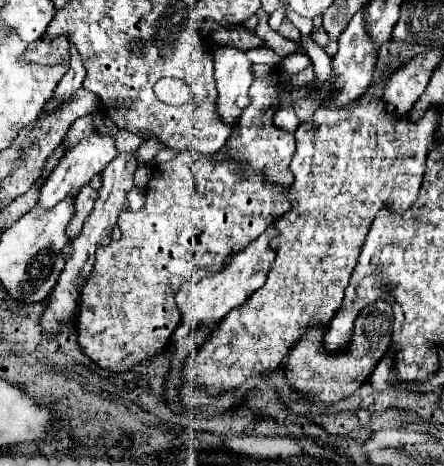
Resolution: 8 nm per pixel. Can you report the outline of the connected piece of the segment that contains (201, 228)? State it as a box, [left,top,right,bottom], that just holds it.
[77,68,313,372]

